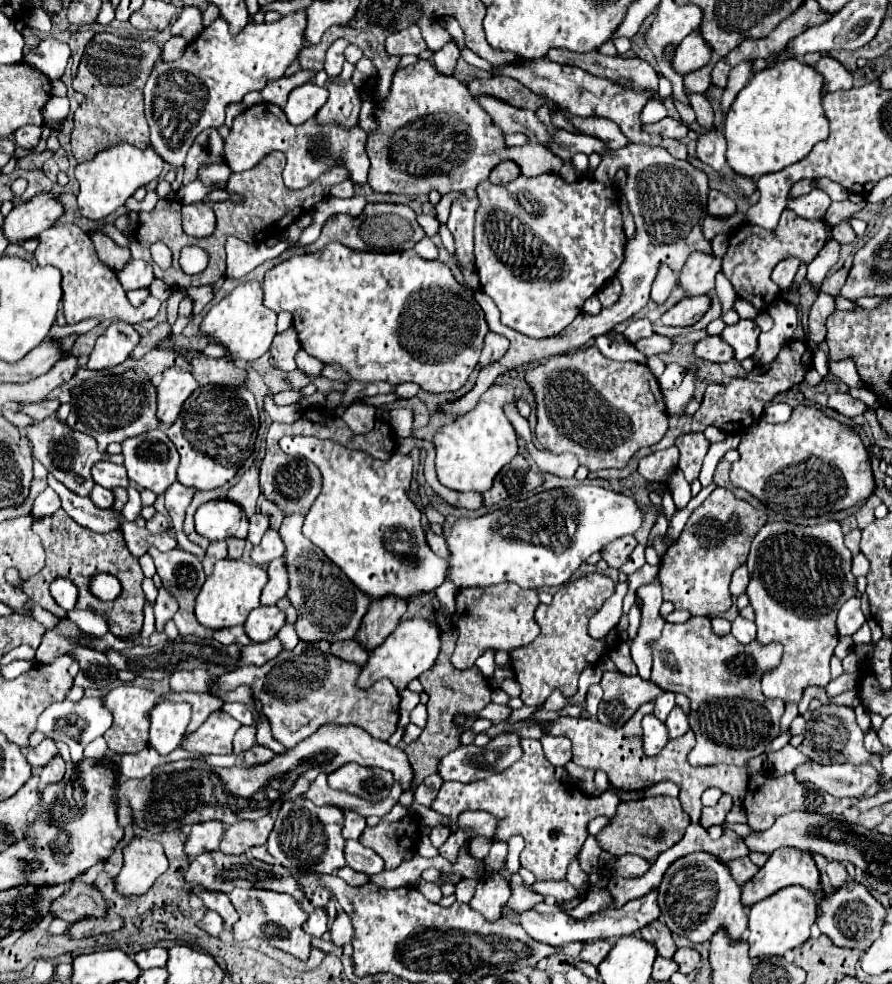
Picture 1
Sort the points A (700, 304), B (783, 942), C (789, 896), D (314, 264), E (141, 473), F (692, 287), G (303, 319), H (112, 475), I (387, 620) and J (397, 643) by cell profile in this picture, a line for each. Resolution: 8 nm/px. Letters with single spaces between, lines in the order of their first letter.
A
B C
D G
E
F
H
I
J

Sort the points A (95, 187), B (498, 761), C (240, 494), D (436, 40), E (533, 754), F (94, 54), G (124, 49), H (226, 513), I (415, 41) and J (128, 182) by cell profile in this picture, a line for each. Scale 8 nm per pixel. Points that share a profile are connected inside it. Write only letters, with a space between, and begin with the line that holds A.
A J
B
C
D
E
F G
H
I

